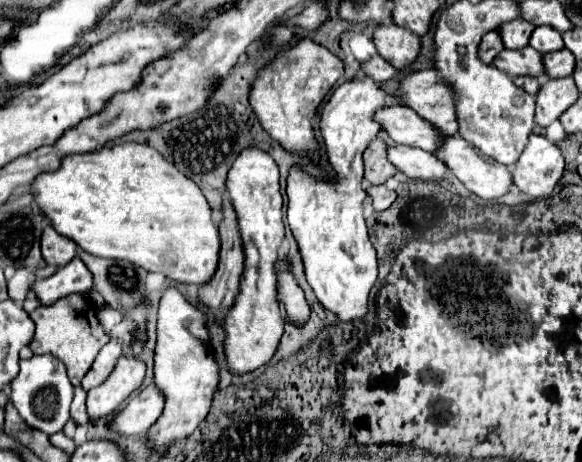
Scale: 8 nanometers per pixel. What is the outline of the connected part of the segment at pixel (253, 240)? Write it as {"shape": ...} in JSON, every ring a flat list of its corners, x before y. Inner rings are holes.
{"shape":[[245,148,235,158,225,186,239,218,245,252,245,274,241,280,241,292,225,318,227,338,223,348,229,372,241,376,265,366,273,358,283,334,283,316,277,302,273,268,279,260,279,248,283,242,283,198,279,190,279,168,275,160,261,148]]}

